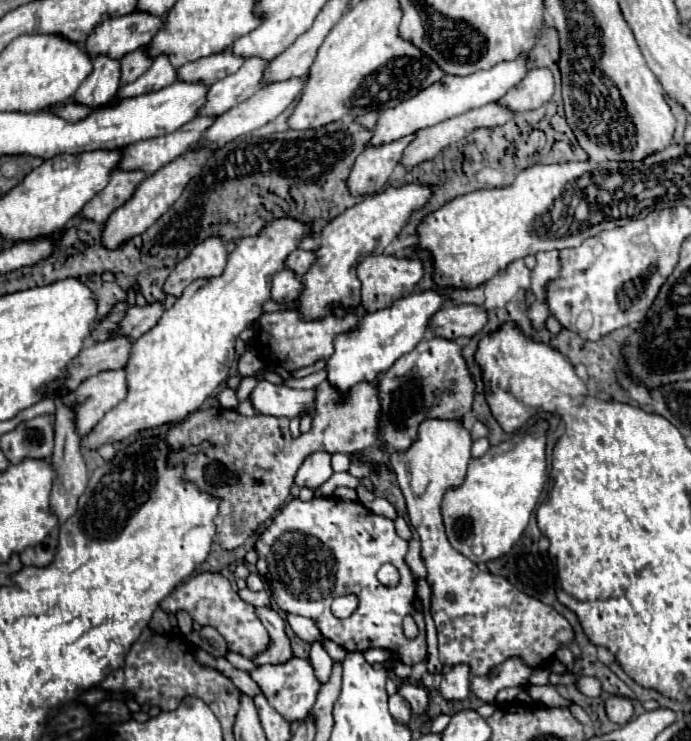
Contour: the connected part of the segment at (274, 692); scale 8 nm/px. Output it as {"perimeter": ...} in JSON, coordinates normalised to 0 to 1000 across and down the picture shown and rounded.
{"perimeter":[[[423,888],[420,893],[399,896],[399,899],[391,899],[391,896],[388,899],[376,899],[362,912],[376,926],[379,937],[385,939],[391,953],[402,964],[408,964],[408,969],[414,974],[420,974],[420,977],[423,974],[434,974],[434,972],[440,972],[449,964],[449,955],[454,953],[460,931],[463,931],[463,920],[454,912],[452,896],[446,891],[437,891],[437,888]]]}

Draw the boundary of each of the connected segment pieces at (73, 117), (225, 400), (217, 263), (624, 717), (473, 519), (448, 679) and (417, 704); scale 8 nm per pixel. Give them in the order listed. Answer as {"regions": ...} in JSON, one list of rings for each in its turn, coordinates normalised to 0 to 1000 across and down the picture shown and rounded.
{"regions":[[[[98,138],[96,143],[90,143],[90,146],[72,146],[78,154],[84,154],[84,157],[90,157],[93,162],[98,162],[98,165],[113,165],[113,162],[119,162],[119,159],[124,159],[130,151],[133,151],[133,146],[127,146],[127,143],[119,143],[119,140],[110,140],[110,138]]],[[[324,524],[318,532],[315,532],[315,545],[321,551],[344,551],[344,537],[342,537],[342,529],[336,524]]],[[[301,321],[292,329],[287,329],[272,348],[266,348],[240,375],[237,394],[252,397],[255,402],[263,397],[263,391],[278,383],[287,375],[307,375],[318,372],[327,359],[327,329],[318,321]]],[[[883,939],[877,945],[877,961],[880,961],[880,969],[891,977],[906,977],[915,964],[918,964],[918,953],[909,942],[900,942],[900,939]]],[[[776,570],[773,578],[767,578],[761,586],[747,583],[738,596],[726,596],[721,602],[712,602],[698,618],[680,621],[677,640],[671,645],[671,653],[660,661],[645,664],[640,677],[640,696],[643,710],[651,734],[683,758],[709,758],[718,756],[741,742],[741,737],[750,731],[755,718],[764,710],[767,694],[779,680],[779,672],[784,667],[787,650],[790,650],[790,570]]],[[[674,896],[643,901],[637,937],[645,945],[671,945],[680,937],[680,901]]],[[[582,923],[576,937],[593,950],[596,966],[611,966],[619,953],[619,937],[611,926],[596,926],[596,923]]]]}

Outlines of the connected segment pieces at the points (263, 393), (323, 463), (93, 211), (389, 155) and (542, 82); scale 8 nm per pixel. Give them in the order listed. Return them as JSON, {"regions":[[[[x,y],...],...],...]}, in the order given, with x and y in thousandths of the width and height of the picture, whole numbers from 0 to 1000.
{"regions":[[[[373,516],[370,524],[362,529],[359,540],[365,543],[368,553],[388,561],[437,561],[446,551],[454,548],[454,526],[425,526],[414,521],[402,521],[394,516]]],[[[457,610],[440,621],[428,640],[428,656],[431,659],[452,659],[457,661],[463,653],[469,653],[480,642],[478,629],[478,613],[475,610]]],[[[174,229],[162,232],[159,248],[148,259],[142,259],[142,265],[136,265],[136,270],[130,270],[130,275],[124,275],[113,291],[151,302],[168,281],[188,270],[197,251],[208,240],[211,240],[208,232],[174,232]]],[[[588,184],[582,189],[556,197],[533,197],[512,219],[512,227],[507,229],[507,243],[504,243],[507,262],[535,265],[541,259],[550,259],[559,243],[564,240],[567,229],[573,227],[582,202],[596,192],[596,186],[599,184]]],[[[773,92],[750,116],[744,116],[724,140],[744,151],[773,148],[793,138],[802,127],[802,100],[796,92]]]]}

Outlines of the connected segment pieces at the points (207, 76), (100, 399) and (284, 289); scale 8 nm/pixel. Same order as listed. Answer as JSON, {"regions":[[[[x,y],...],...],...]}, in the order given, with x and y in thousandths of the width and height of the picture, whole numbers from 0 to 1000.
{"regions":[[[[327,67],[260,89],[258,108],[292,108],[292,113],[310,113],[324,103],[339,100],[350,86],[353,86],[353,78],[339,76],[333,67]]],[[[156,499],[122,513],[107,526],[107,540],[96,540],[96,545],[113,545],[113,586],[133,580],[156,553],[182,537],[182,526],[179,499]]],[[[411,362],[408,367],[397,370],[391,402],[399,405],[399,408],[417,410],[417,408],[425,408],[434,399],[434,391],[437,391],[437,383],[434,383],[431,372],[425,367],[420,367],[417,362]]]]}

